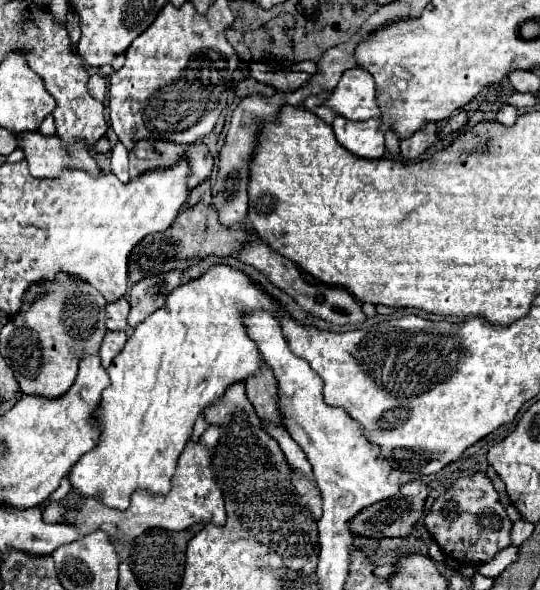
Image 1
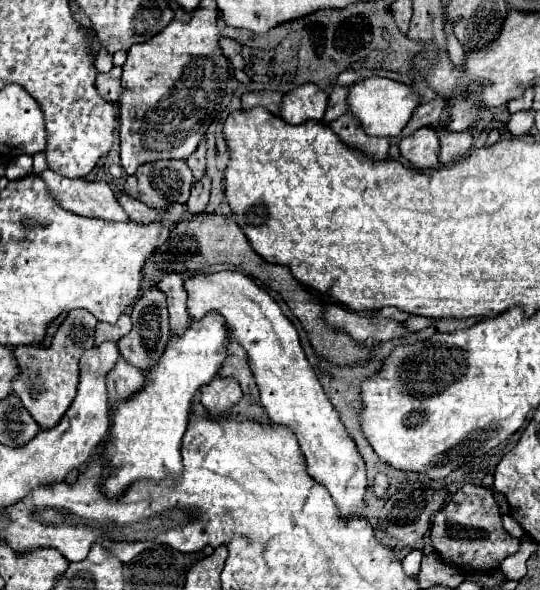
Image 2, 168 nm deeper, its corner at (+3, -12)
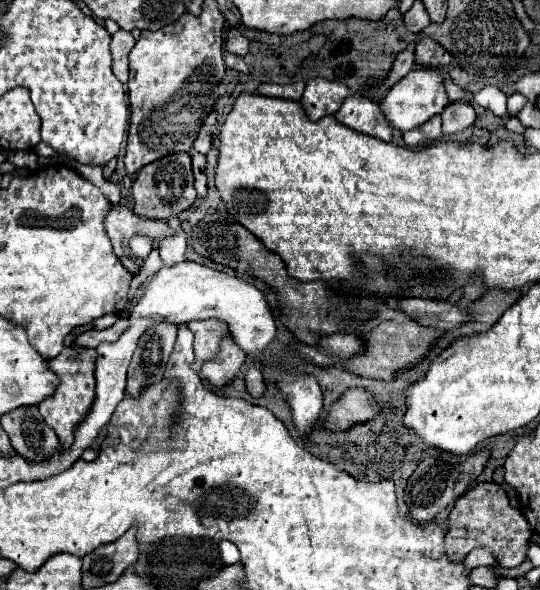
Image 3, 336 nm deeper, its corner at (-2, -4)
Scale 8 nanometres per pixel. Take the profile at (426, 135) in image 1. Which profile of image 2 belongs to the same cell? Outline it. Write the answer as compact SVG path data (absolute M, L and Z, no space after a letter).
M430 126L416 130L400 140L400 154L416 168L438 166L438 136Z

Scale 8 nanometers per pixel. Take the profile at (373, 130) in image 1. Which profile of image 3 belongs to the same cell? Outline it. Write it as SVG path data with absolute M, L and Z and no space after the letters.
M347 96L347 100L343 102L343 106L335 112L335 118L361 132L361 134L369 134L373 138L391 142L393 134L391 134L391 126L383 120L383 114L377 106L377 102L363 98L363 96Z

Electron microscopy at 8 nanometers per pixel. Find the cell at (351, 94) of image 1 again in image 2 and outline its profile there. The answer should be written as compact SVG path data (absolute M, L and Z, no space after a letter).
M372 76L350 86L348 104L350 104L350 114L358 116L368 136L400 136L402 128L408 124L414 110L420 106L420 94L408 84Z

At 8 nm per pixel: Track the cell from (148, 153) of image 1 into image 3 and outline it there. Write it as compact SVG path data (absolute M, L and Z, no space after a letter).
M171 154L161 160L155 160L143 166L135 182L131 186L131 200L133 210L145 218L159 218L165 220L169 216L177 216L179 212L193 206L197 192L193 188L193 170L191 170L191 156L189 154Z

